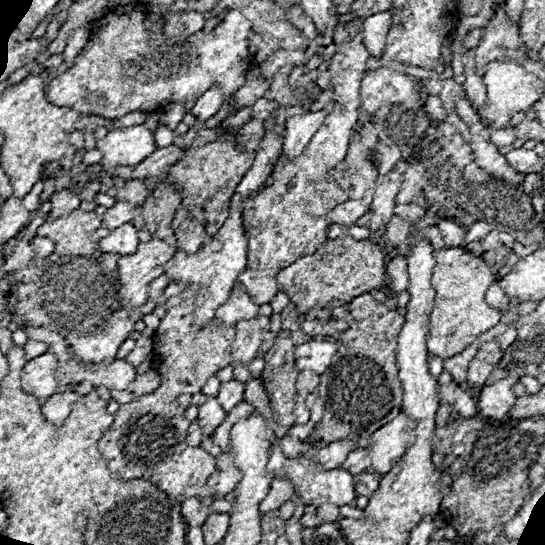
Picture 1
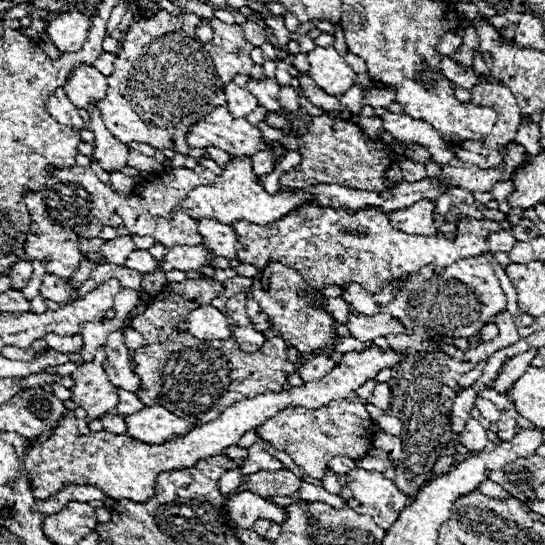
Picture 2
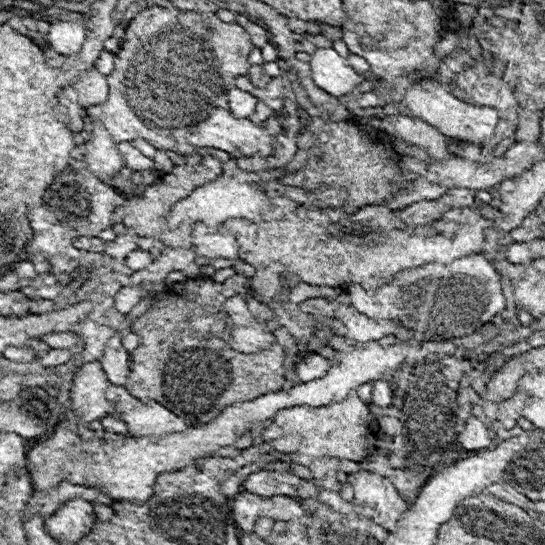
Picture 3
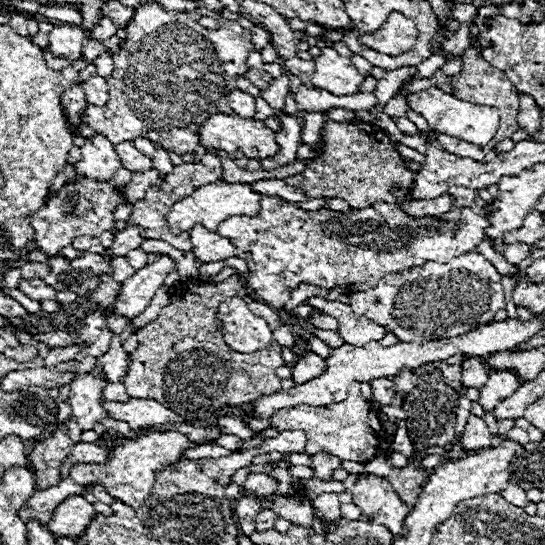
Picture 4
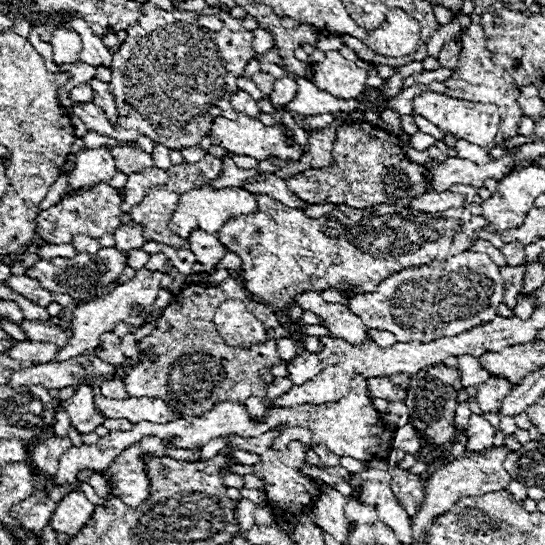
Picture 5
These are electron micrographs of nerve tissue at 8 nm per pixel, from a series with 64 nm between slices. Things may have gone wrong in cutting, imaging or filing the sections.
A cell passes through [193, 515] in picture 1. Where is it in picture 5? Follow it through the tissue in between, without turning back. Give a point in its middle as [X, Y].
[88, 276]

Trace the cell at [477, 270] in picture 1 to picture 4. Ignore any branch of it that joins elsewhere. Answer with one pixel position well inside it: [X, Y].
[352, 431]

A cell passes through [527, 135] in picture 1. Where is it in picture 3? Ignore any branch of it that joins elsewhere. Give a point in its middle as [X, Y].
[510, 412]

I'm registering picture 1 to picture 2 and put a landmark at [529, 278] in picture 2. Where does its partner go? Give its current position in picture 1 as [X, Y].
[401, 46]

